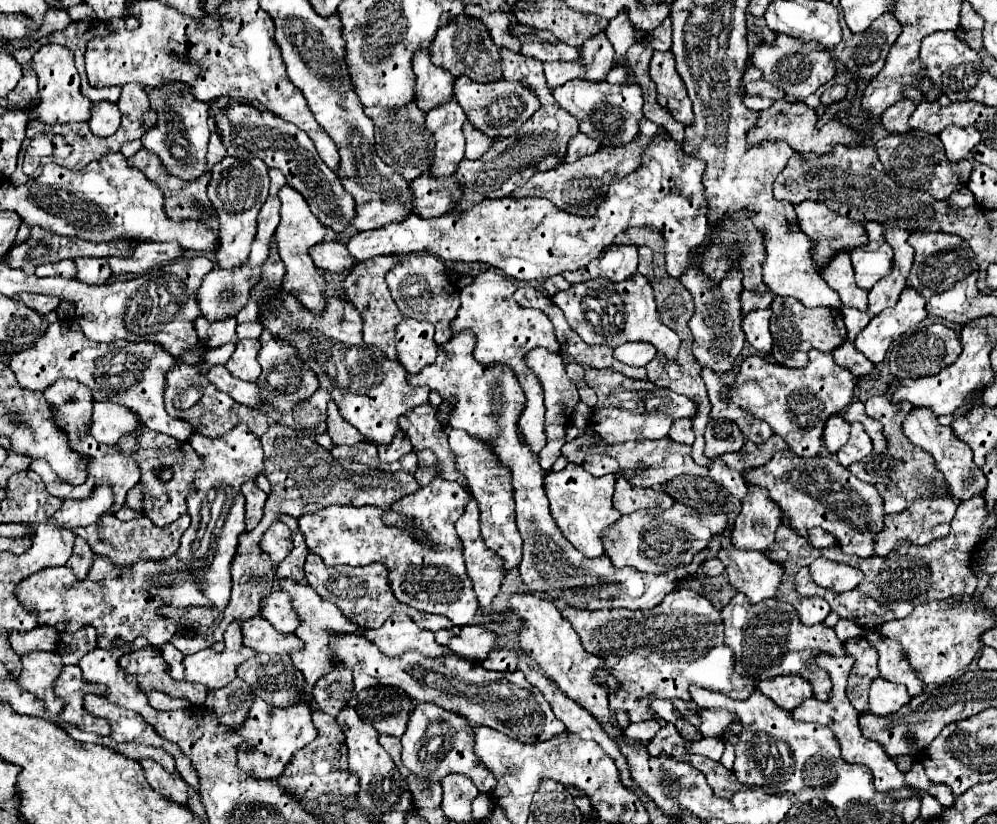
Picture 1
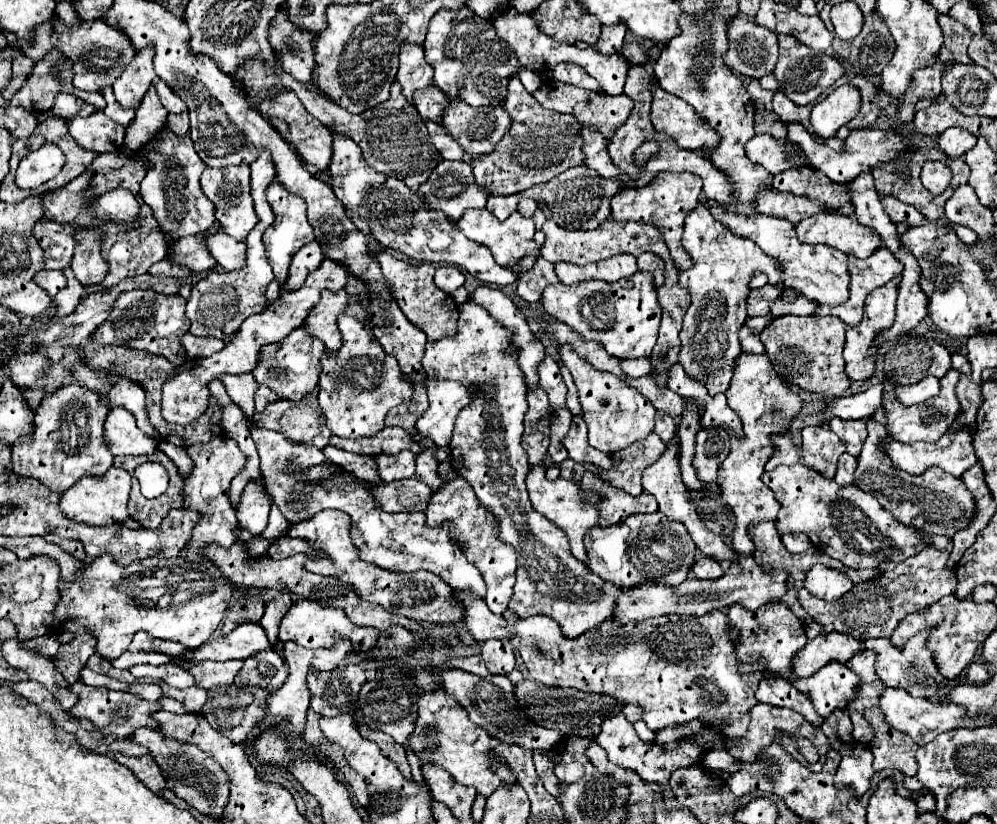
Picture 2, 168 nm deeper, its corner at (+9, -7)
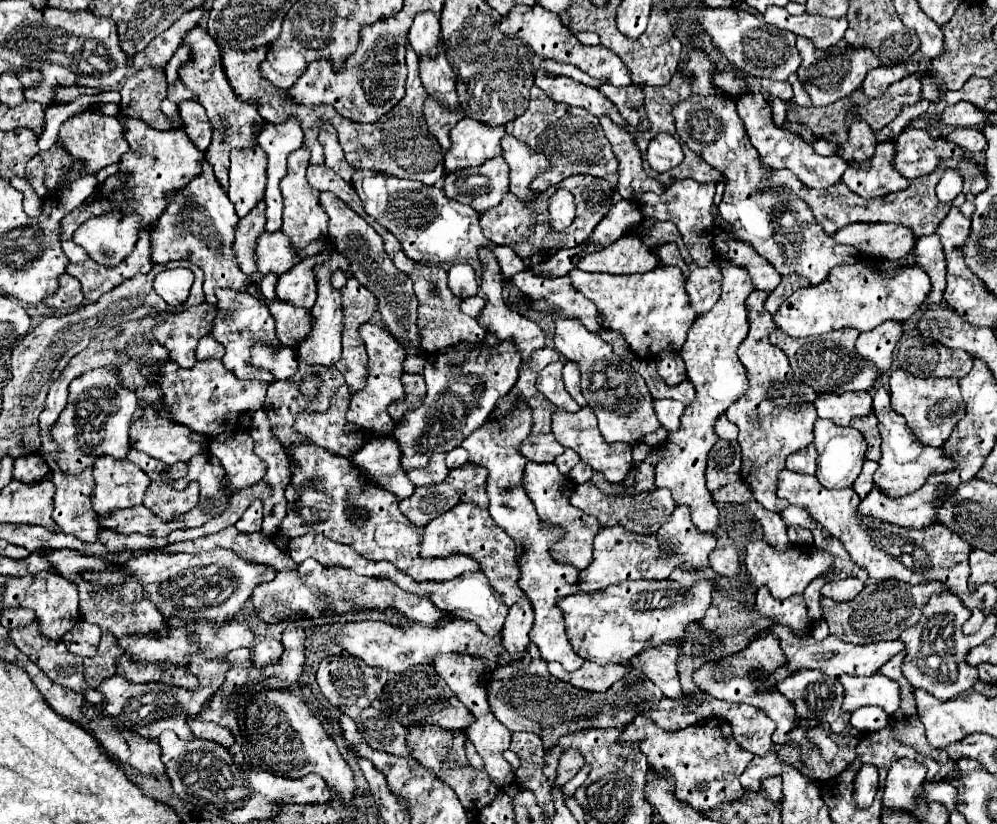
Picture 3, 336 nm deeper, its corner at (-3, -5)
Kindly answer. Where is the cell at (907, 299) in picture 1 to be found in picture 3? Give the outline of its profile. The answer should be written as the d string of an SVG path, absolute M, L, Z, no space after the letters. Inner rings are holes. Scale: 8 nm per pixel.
M936 234L922 236L914 244L914 260L920 268L924 268L932 280L932 290L926 296L926 306L940 304L942 292L946 286L946 262L942 258L942 244L938 242Z

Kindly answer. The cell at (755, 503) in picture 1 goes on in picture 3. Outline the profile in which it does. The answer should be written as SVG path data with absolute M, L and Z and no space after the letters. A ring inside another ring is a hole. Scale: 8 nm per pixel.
M754 290L746 300L750 332L748 338L738 348L738 358L748 370L750 388L748 392L726 410L726 418L740 428L738 444L742 448L742 468L740 476L750 486L754 498L772 512L782 512L788 502L776 496L776 474L784 470L784 460L788 454L812 444L812 428L816 422L816 392L794 380L786 354L770 344L768 336L778 330L774 318L764 310L764 300L768 292Z

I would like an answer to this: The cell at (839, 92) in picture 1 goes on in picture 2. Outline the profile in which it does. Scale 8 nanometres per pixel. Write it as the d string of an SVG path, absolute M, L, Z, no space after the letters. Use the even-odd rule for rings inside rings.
M844 84L832 90L822 102L812 108L812 128L816 134L836 134L852 118L856 118L860 108L860 92L852 84Z

